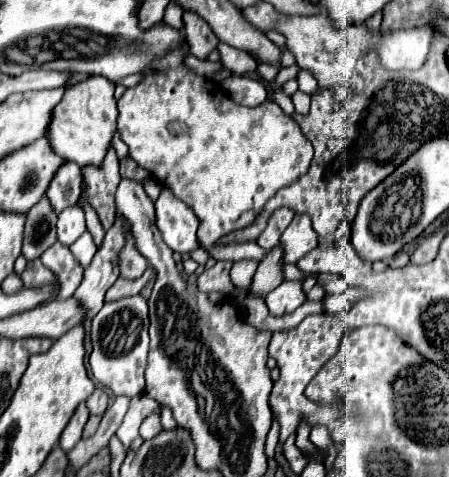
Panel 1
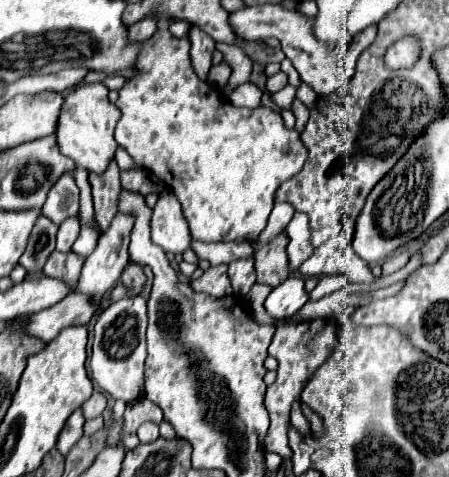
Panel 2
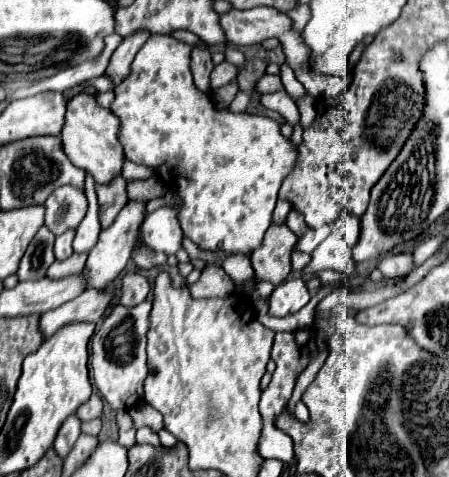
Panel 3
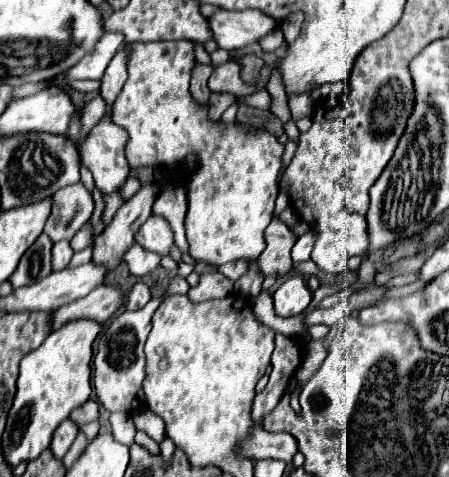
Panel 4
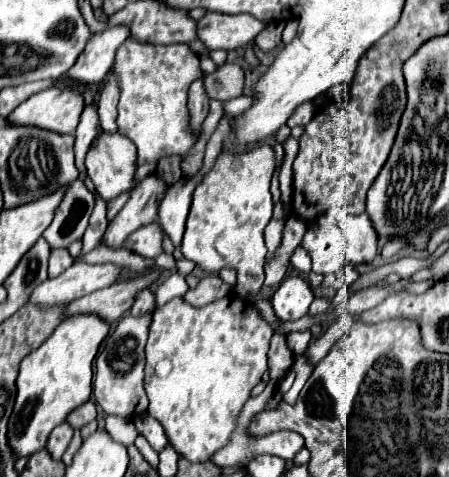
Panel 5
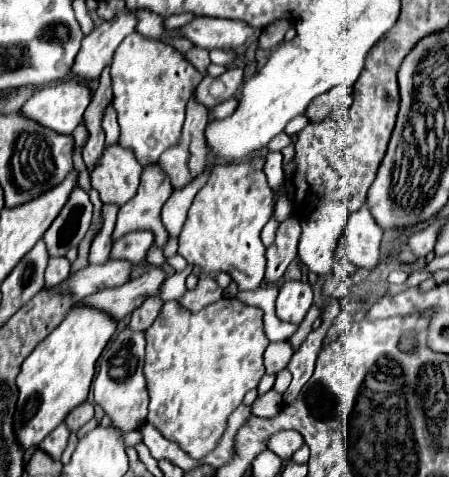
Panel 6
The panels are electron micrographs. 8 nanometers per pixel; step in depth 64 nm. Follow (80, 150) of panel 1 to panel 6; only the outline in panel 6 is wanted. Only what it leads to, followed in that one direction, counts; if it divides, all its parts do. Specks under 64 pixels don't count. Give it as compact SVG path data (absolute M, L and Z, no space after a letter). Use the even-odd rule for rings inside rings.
M120 144L104 150L100 164L92 172L92 186L98 190L102 204L124 206L138 190L142 166L132 160L132 152L124 152Z

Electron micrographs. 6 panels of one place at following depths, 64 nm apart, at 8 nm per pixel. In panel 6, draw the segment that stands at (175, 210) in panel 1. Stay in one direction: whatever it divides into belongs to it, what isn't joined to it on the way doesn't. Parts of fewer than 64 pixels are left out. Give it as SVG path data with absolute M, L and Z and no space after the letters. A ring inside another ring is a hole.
M144 230L130 232L130 234L122 236L120 240L112 242L110 258L112 260L128 260L132 264L140 264L140 262L146 260L148 244L152 244L152 240L154 240L152 232L144 232Z

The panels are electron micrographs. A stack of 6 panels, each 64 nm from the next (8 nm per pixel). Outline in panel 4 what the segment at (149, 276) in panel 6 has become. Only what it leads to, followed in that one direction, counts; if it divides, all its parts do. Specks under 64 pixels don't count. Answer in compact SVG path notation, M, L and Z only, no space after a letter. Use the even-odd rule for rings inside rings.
M100 286L96 290L92 290L88 296L78 298L70 304L66 304L64 308L58 308L52 316L52 324L54 330L60 328L66 322L72 320L80 320L80 318L90 318L90 320L98 320L100 324L108 322L122 306L126 304L126 296L120 288L112 288L112 286Z

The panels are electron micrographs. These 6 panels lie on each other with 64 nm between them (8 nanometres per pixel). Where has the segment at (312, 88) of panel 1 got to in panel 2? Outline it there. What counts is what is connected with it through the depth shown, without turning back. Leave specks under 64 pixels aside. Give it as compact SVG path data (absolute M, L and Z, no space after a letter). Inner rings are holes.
M302 84L300 88L298 88L298 92L296 92L296 98L308 108L308 110L312 110L312 106L314 106L314 102L318 100L318 96L312 92L312 88L308 88L306 84Z

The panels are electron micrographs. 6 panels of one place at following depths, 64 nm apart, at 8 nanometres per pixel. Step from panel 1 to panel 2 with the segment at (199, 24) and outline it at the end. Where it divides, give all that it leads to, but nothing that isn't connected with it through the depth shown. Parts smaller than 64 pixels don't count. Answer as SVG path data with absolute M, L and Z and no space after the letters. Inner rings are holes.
M190 28L190 56L192 56L192 68L198 74L198 78L204 82L208 78L208 70L212 68L212 52L214 52L214 42L208 40L198 28Z

